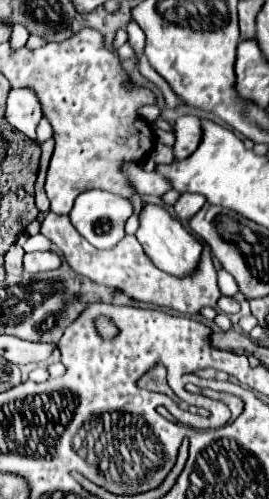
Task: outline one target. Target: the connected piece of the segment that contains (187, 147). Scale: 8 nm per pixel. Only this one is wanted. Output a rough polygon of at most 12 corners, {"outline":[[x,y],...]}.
{"outline":[[182,116],[174,124],[178,160],[188,158],[202,140],[202,122]]}

